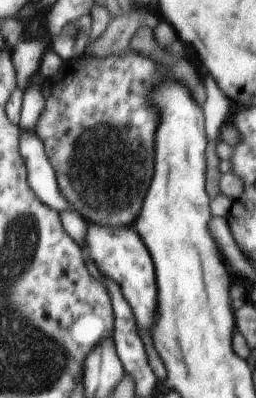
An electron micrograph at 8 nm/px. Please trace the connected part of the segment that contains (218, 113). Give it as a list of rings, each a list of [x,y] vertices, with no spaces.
[[[209,74],[205,77],[204,87],[206,98],[202,110],[206,110],[206,137],[214,140],[218,137],[221,124],[228,119],[230,100],[217,88]]]

